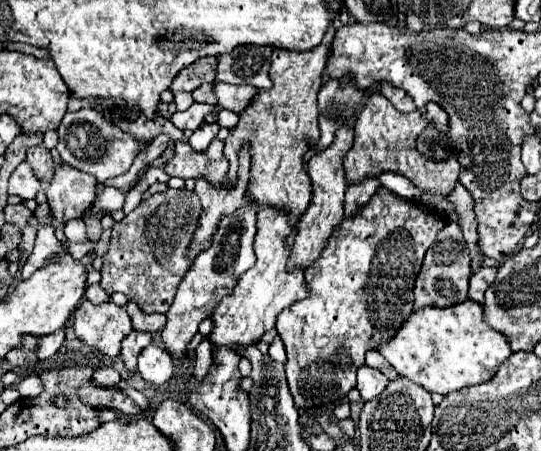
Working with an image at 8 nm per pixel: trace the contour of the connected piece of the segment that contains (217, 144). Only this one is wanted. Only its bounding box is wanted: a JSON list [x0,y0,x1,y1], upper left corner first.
[163,138,229,184]

